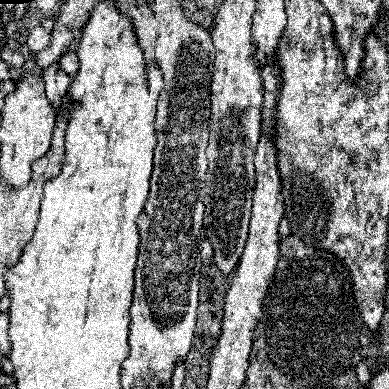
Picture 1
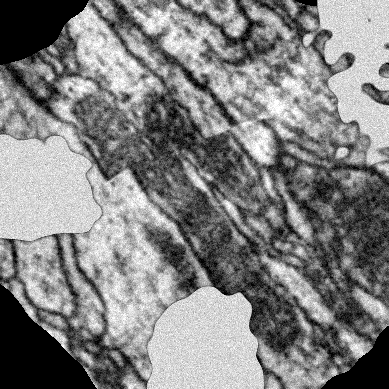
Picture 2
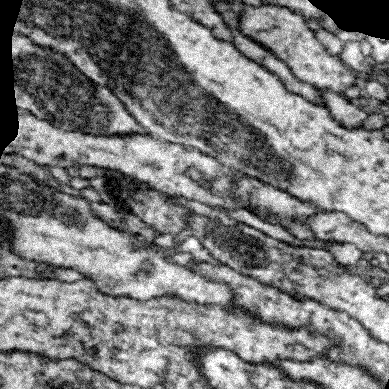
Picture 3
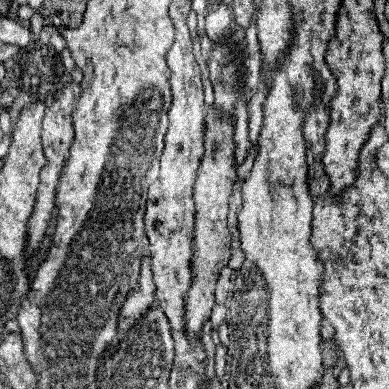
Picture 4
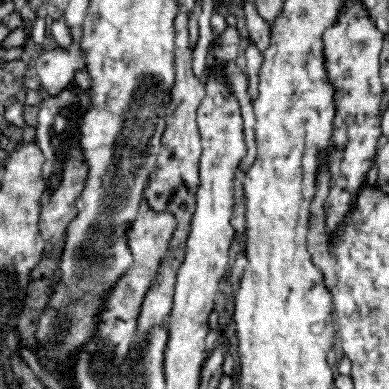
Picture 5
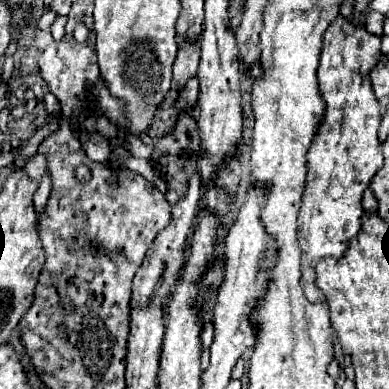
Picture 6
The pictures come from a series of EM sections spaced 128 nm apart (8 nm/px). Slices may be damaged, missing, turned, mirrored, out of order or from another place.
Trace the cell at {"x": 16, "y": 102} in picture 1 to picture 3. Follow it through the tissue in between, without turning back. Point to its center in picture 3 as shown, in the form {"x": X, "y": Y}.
{"x": 282, "y": 32}

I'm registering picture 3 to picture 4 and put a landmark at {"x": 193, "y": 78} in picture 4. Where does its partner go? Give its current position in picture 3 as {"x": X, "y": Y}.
{"x": 304, "y": 233}

